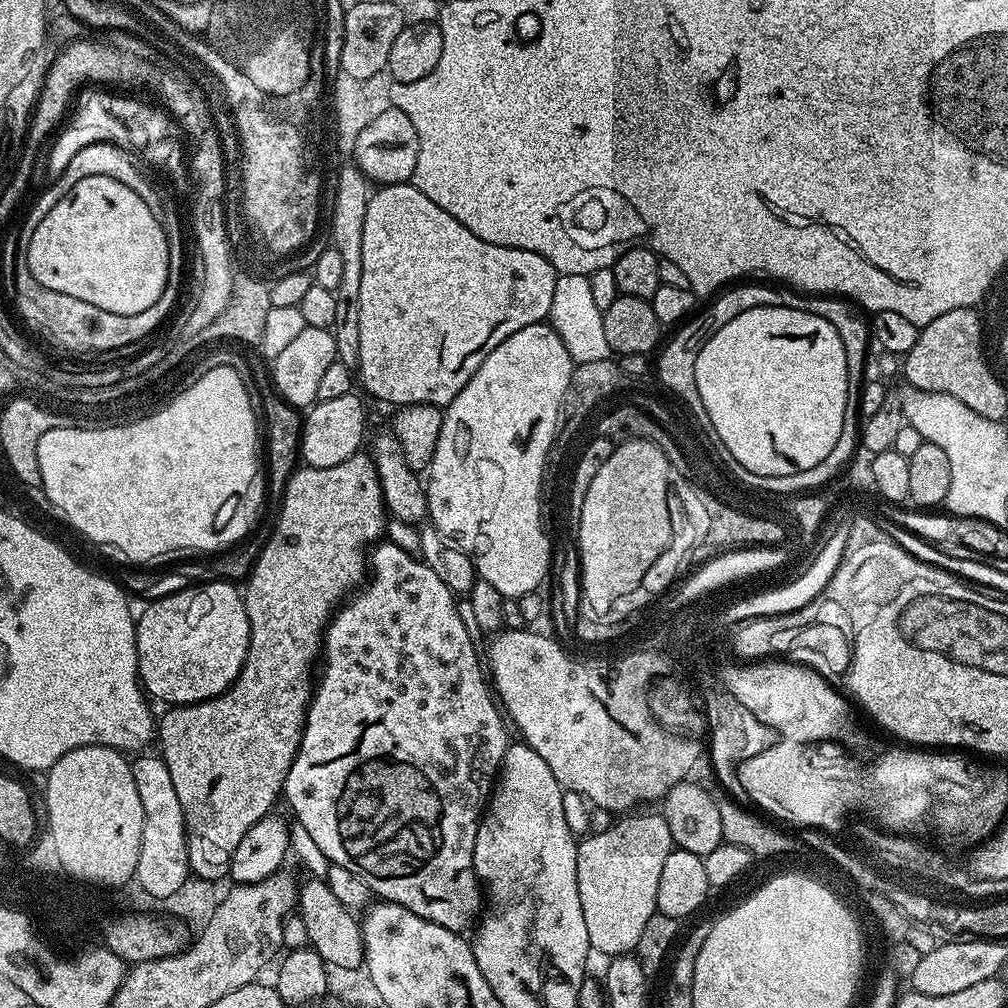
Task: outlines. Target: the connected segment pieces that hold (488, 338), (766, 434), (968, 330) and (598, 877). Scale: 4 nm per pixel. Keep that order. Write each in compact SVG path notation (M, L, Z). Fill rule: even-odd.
M409 182L403 184L386 184L377 187L368 197L366 206L365 221L362 225L362 278L361 290L359 291L359 351L358 380L364 383L364 388L372 396L377 396L380 400L385 400L388 404L395 406L407 406L410 404L432 404L435 406L446 406L470 382L474 370L486 362L486 354L494 350L510 334L522 330L531 324L539 324L549 319L548 311L554 302L554 286L558 273L542 254L534 254L530 250L518 250L517 248L507 248L506 246L494 246L490 242L482 242L458 218L446 214L442 206L434 206L422 190L418 190L416 185Z
M740 282L721 291L711 301L713 304L701 316L699 314L693 315L691 319L681 323L673 331L677 332L669 338L668 345L666 345L666 340L663 347L659 349L659 352L661 351L660 357L654 360L654 368L658 373L658 378L670 378L672 380L671 386L676 386L671 395L676 397L679 392L682 392L684 404L689 400L696 400L696 392L692 392L692 383L700 383L700 397L703 398L704 404L708 404L708 413L712 416L711 420L716 420L716 429L719 430L720 435L724 436L726 446L732 448L733 454L740 456L740 461L743 464L748 464L749 470L761 472L763 476L797 474L799 471L809 470L810 467L822 462L834 450L835 442L838 441L839 434L842 432L848 392L846 350L842 346L842 338L838 338L838 330L834 330L834 326L830 326L830 322L826 322L826 318L808 312L804 308L776 308L776 294L778 294L778 286L773 286L768 282ZM748 304L762 304L765 308L748 312L748 316L740 316L740 320L732 320L732 324L728 324L728 328L724 328L724 332L720 332L720 336L716 336L716 340L712 340L712 344L708 344L708 348L704 348L704 352L700 356L700 364L696 364L696 369L692 369L692 360L696 360L696 348L700 348L700 340L704 340L704 336L708 336L708 332L712 332L712 328L716 328L716 324L724 324L724 320L728 320L728 316L736 316L736 312L740 312L740 308L748 308Z
M955 308L923 325L918 342L903 357L904 376L913 388L950 394L950 398L970 406L974 414L996 420L996 384L1001 377L988 369L985 349L980 349L980 320L974 313L972 308Z
M628 814L576 845L578 898L586 918L588 943L604 958L631 953L650 916L657 913L658 878L674 847L670 826L663 814Z

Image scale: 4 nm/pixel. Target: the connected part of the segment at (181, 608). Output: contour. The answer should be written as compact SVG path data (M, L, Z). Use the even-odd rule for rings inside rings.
M223 578L213 579L211 582L200 582L196 588L184 588L181 592L172 592L169 596L164 596L161 600L156 600L144 613L139 613L136 620L136 653L138 654L138 670L140 671L140 683L143 691L147 693L153 701L161 700L164 706L175 706L177 704L201 704L204 700L209 700L215 696L220 696L232 683L240 677L242 666L246 662L246 650L250 646L250 618L246 618L246 606L241 589L235 583Z

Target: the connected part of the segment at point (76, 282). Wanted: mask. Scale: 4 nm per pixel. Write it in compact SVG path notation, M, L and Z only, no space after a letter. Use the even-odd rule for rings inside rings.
M112 174L82 178L74 190L54 202L46 218L42 218L34 229L26 259L30 274L34 274L46 290L58 290L58 294L82 298L82 302L90 302L90 306L99 306L101 310L110 310L110 314L119 316L142 314L146 306L158 302L168 282L168 247L161 217Z

